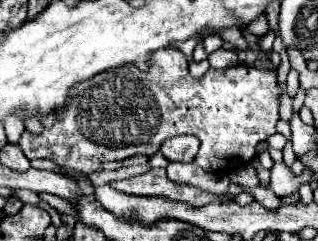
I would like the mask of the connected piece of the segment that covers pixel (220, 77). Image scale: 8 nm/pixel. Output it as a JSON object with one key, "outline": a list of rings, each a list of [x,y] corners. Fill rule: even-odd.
{"outline":[[[167,47],[155,53],[149,71],[139,71],[137,67],[117,67],[79,83],[71,91],[71,99],[57,111],[57,121],[51,129],[41,135],[23,131],[19,147],[25,155],[45,155],[61,167],[79,169],[85,173],[99,171],[103,161],[121,161],[133,155],[153,155],[159,151],[163,139],[171,135],[195,135],[201,141],[195,165],[209,173],[231,173],[247,165],[257,155],[257,145],[275,133],[275,123],[279,121],[279,87],[277,75],[273,71],[261,71],[255,67],[233,65],[223,69],[209,69],[201,79],[193,79],[187,69],[187,59],[175,47]]]}

